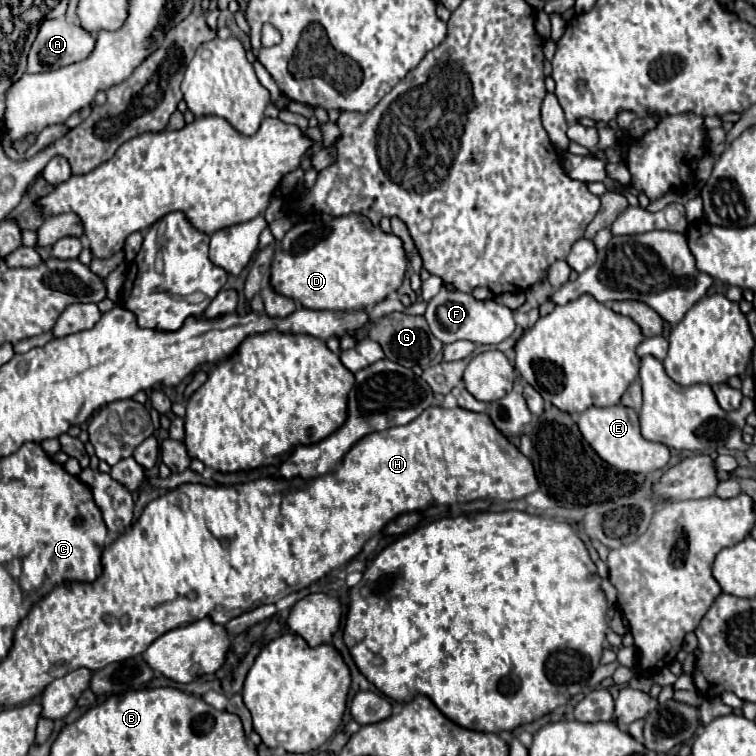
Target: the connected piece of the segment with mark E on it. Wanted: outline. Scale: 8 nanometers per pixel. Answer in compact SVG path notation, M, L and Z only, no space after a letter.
M615 405L615 407L589 407L579 415L579 431L587 439L587 443L595 449L595 453L607 461L609 465L617 467L619 471L629 471L629 473L649 473L655 469L663 469L669 461L669 447L661 443L653 443L643 439L639 433L639 417L633 409L625 405Z

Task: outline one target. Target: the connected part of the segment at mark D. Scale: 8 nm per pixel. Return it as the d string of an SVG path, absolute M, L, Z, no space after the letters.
M341 215L329 223L305 221L291 227L275 247L271 285L307 309L357 311L371 309L397 291L405 271L407 253L397 235L383 233L365 215Z

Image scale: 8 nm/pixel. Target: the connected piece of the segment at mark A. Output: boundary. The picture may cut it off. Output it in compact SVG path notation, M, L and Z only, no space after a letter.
M47 19L41 23L37 39L29 51L29 73L53 71L77 63L91 55L95 39L77 23L65 19Z

